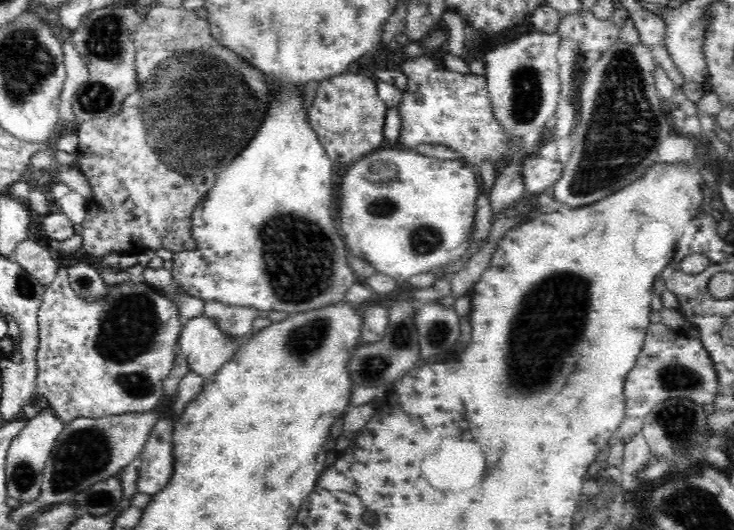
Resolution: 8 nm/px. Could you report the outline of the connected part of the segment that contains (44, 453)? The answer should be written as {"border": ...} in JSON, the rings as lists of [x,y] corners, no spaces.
{"border":[[[46,407],[31,419],[27,419],[26,426],[14,437],[7,452],[5,475],[7,494],[20,501],[21,504],[36,502],[40,496],[43,472],[49,459],[54,442],[64,430],[65,424],[56,413]]]}

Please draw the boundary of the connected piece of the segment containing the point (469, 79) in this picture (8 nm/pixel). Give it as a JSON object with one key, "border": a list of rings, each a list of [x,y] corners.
{"border":[[[430,52],[420,57],[404,60],[399,69],[407,77],[408,85],[406,90],[403,90],[402,100],[397,107],[402,115],[402,130],[395,143],[398,147],[416,151],[420,143],[446,146],[461,155],[458,160],[466,161],[468,165],[472,165],[477,170],[485,159],[490,159],[494,164],[505,157],[508,159],[512,152],[522,153],[523,139],[509,138],[509,134],[503,130],[502,125],[494,116],[485,76],[476,76],[473,73],[464,75],[450,71],[444,65],[444,61],[433,59]]]}

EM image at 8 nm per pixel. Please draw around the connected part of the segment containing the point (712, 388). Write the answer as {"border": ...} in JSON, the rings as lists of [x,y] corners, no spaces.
{"border":[[[660,322],[650,323],[643,348],[624,382],[625,416],[644,418],[656,404],[668,398],[685,398],[697,405],[713,404],[718,392],[718,373],[707,348],[699,339]]]}

